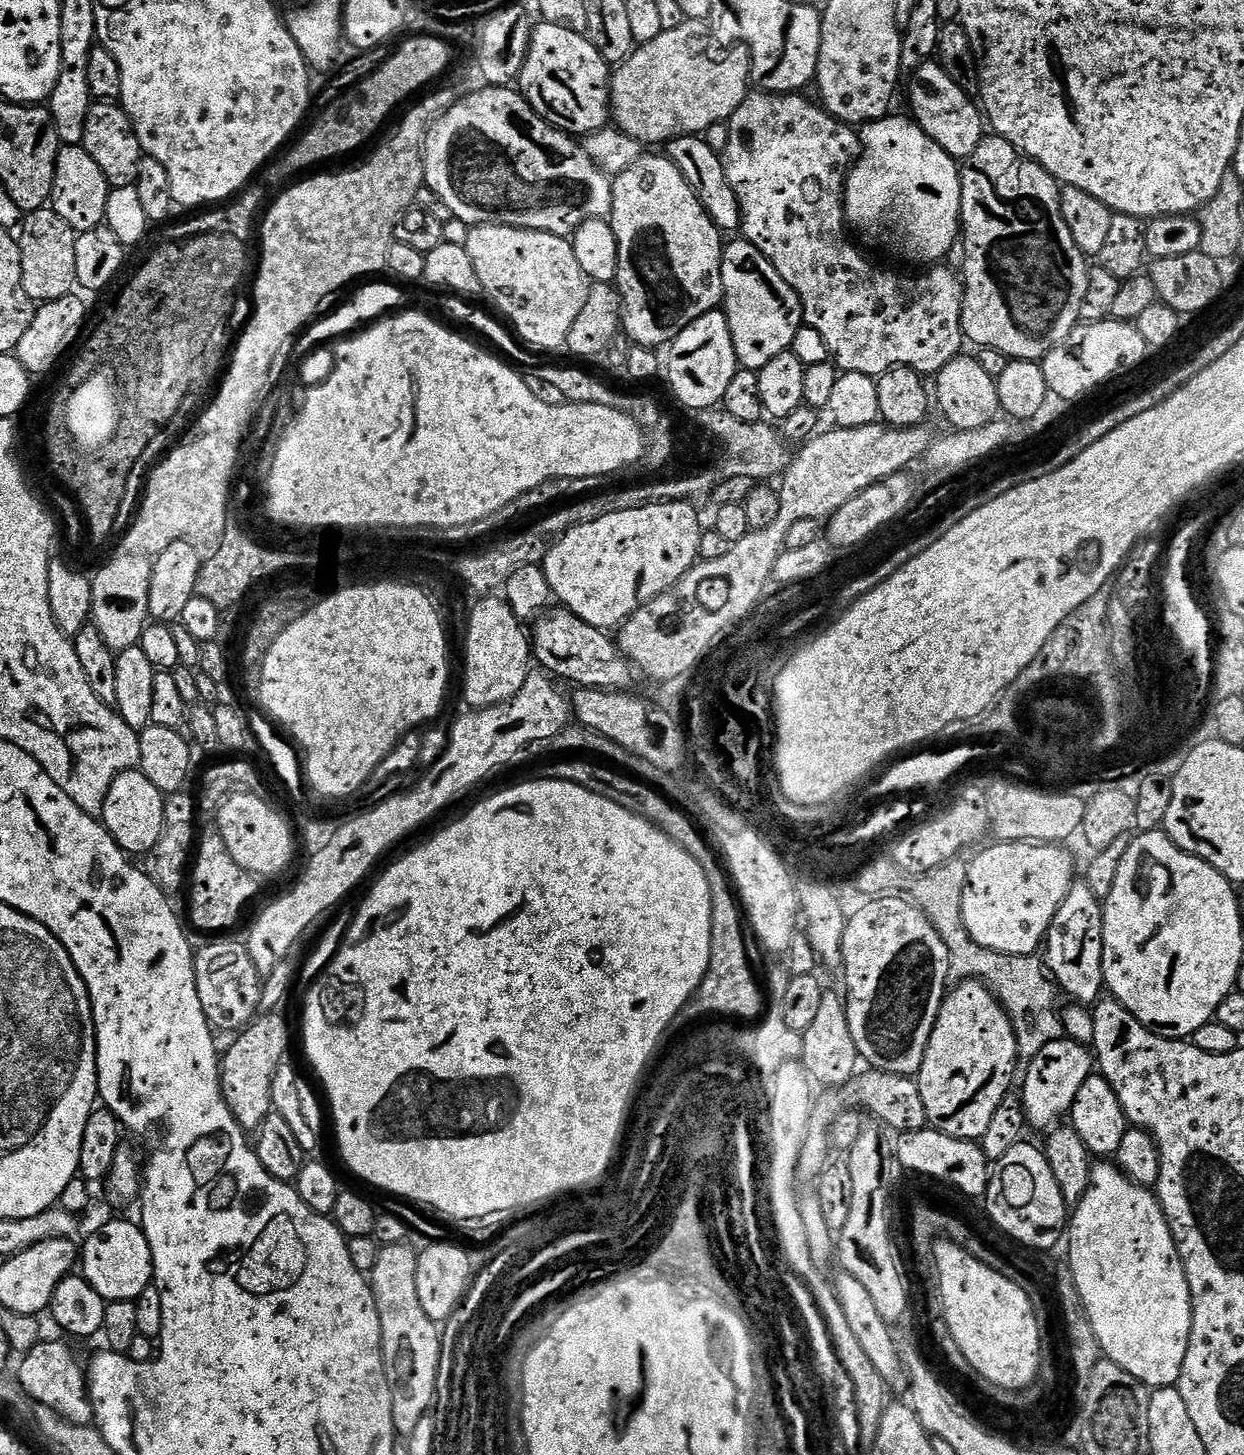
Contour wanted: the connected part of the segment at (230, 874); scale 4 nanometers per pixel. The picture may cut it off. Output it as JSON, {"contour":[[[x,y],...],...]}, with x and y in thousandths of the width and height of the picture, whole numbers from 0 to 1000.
{"contour":[[[167,568],[165,572],[163,570],[160,573],[153,594],[153,610],[150,613],[156,637],[164,641],[174,641],[170,642],[182,641],[180,640],[192,634],[196,623],[208,614],[209,608],[207,603],[185,590],[185,584],[182,584],[182,579],[178,579],[178,573],[173,568]]]}

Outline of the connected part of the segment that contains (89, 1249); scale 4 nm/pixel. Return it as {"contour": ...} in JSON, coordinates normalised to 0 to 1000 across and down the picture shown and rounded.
{"contour":[[[90,838],[88,841],[84,841],[71,853],[66,855],[66,876],[68,879],[82,889],[84,894],[88,893],[109,893],[117,887],[117,884],[124,882],[124,875],[122,874],[122,863],[121,862],[121,854],[117,854],[117,848],[112,841],[103,838]]]}

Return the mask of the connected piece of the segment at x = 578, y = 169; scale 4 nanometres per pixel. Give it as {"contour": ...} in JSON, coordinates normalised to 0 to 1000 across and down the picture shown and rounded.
{"contour":[[[391,60],[384,61],[383,63],[377,63],[371,65],[367,71],[346,83],[344,91],[341,96],[341,125],[342,129],[352,135],[367,150],[377,155],[384,154],[406,154],[414,157],[425,157],[433,159],[441,159],[446,162],[459,163],[463,156],[468,153],[475,151],[485,151],[492,148],[492,125],[493,122],[484,118],[479,112],[473,109],[471,103],[457,91],[449,89],[445,85],[441,85],[439,81],[436,81],[426,73],[426,70],[414,60],[407,60]]]}

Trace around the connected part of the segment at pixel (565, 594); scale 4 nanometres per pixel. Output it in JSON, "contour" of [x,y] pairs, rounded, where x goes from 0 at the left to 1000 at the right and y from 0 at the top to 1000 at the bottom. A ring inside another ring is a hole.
{"contour":[[[539,344],[535,346],[520,346],[497,353],[487,353],[487,356],[481,356],[481,359],[461,362],[441,376],[436,388],[443,409],[474,430],[485,433],[498,432],[518,414],[534,407],[541,406],[563,385],[564,361],[559,348],[556,345]]]}

